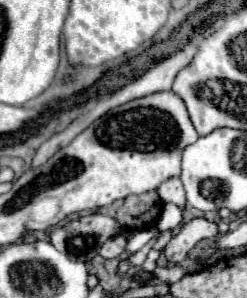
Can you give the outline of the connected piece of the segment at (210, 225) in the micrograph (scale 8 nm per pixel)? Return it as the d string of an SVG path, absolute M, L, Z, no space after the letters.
M192 218L190 222L182 224L180 232L168 242L168 246L164 248L164 256L168 262L180 264L200 240L216 236L218 236L218 226L214 222L208 222L206 218Z

